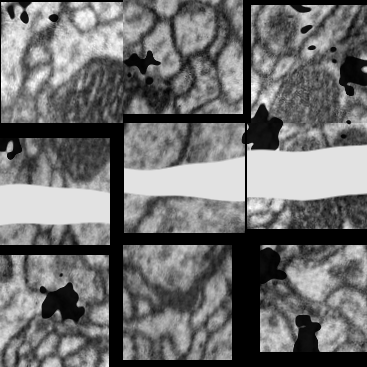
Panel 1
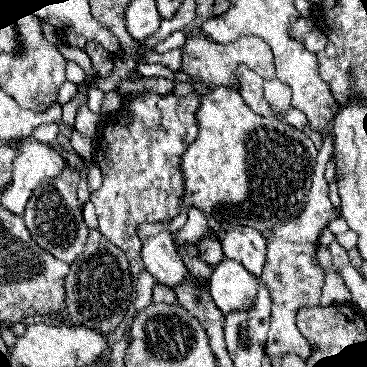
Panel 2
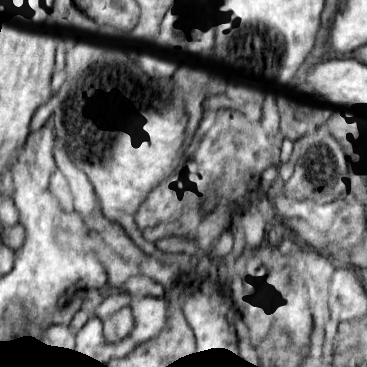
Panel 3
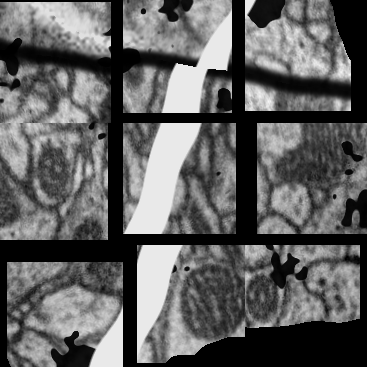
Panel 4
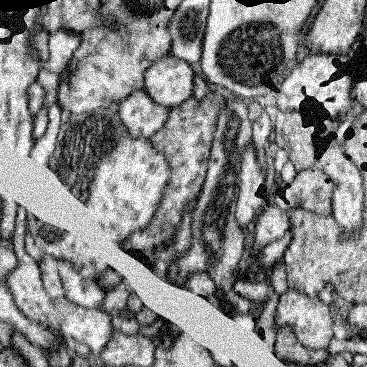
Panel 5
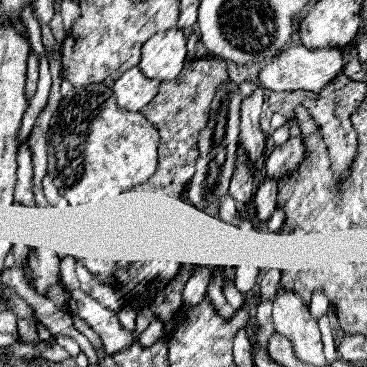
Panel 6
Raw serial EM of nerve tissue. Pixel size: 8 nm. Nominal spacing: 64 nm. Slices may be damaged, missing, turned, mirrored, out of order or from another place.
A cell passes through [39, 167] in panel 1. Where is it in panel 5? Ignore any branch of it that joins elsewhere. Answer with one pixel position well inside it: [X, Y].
[50, 266]

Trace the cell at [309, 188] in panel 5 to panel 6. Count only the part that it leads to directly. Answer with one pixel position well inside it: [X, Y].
[282, 161]

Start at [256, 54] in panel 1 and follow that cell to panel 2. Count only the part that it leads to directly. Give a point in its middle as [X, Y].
[161, 293]

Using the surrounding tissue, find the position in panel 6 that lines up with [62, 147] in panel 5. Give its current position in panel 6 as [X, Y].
[57, 125]

